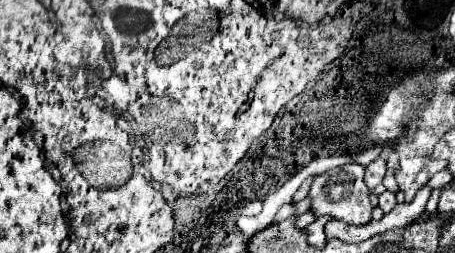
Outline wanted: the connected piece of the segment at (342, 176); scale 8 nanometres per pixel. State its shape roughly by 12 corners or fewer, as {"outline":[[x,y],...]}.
{"outline":[[364,167],[318,175],[312,209],[352,225],[372,220]]}

